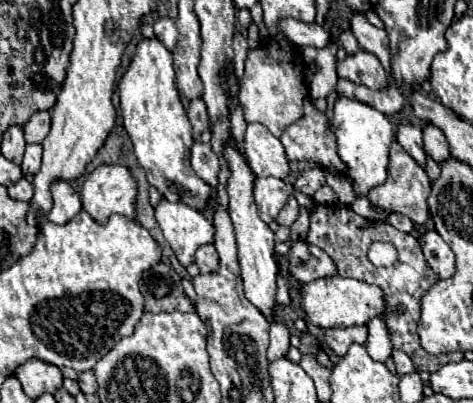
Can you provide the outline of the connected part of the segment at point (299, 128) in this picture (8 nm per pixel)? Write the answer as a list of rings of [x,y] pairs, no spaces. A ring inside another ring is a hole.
[[[306,100],[306,106],[304,106],[304,116],[290,124],[282,138],[280,138],[282,146],[286,148],[286,156],[288,160],[316,160],[320,162],[324,168],[328,170],[334,170],[334,172],[344,172],[344,164],[342,160],[338,158],[338,152],[336,152],[336,136],[332,134],[332,130],[326,126],[326,114],[318,112],[314,108],[314,102],[312,100]]]

